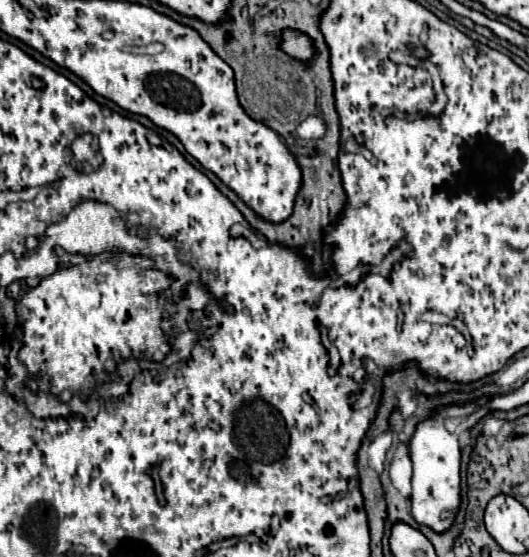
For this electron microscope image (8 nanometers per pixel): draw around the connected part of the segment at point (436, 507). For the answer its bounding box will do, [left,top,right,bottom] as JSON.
[409,400,485,534]

